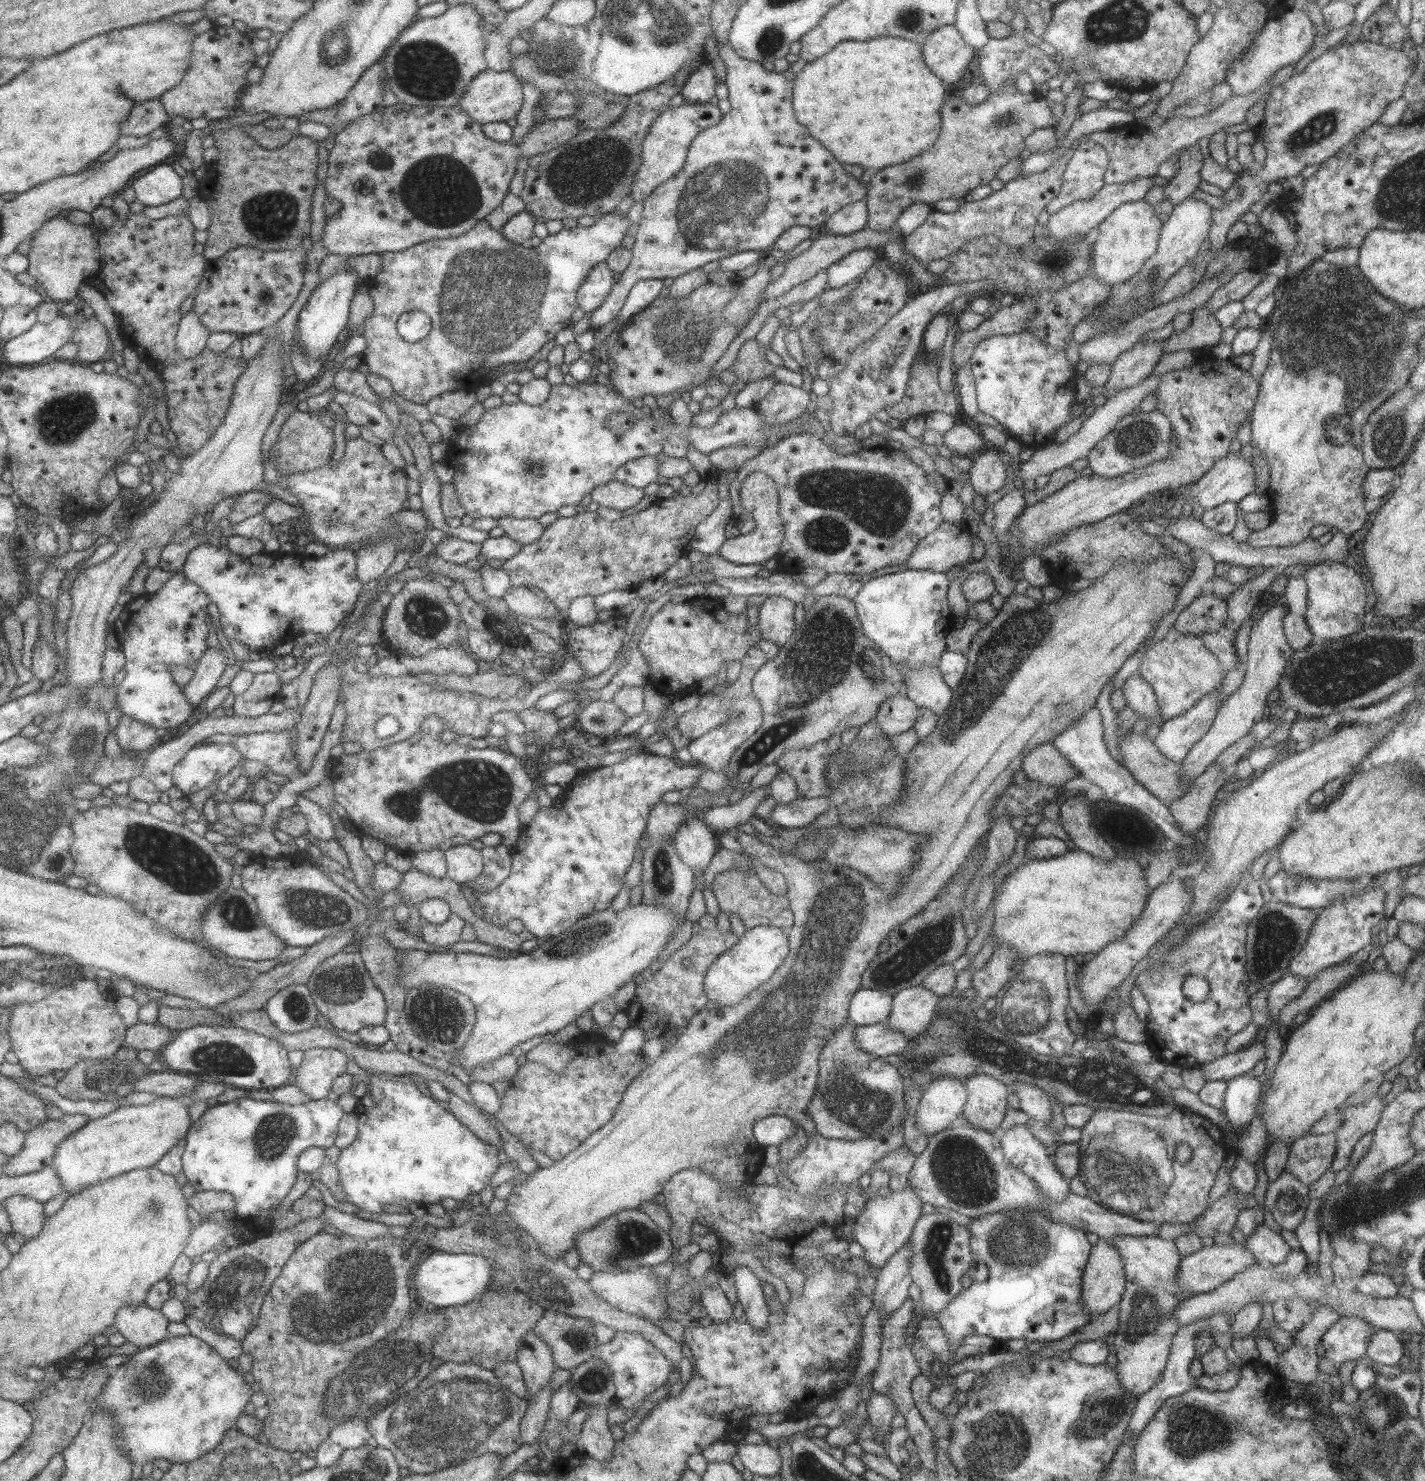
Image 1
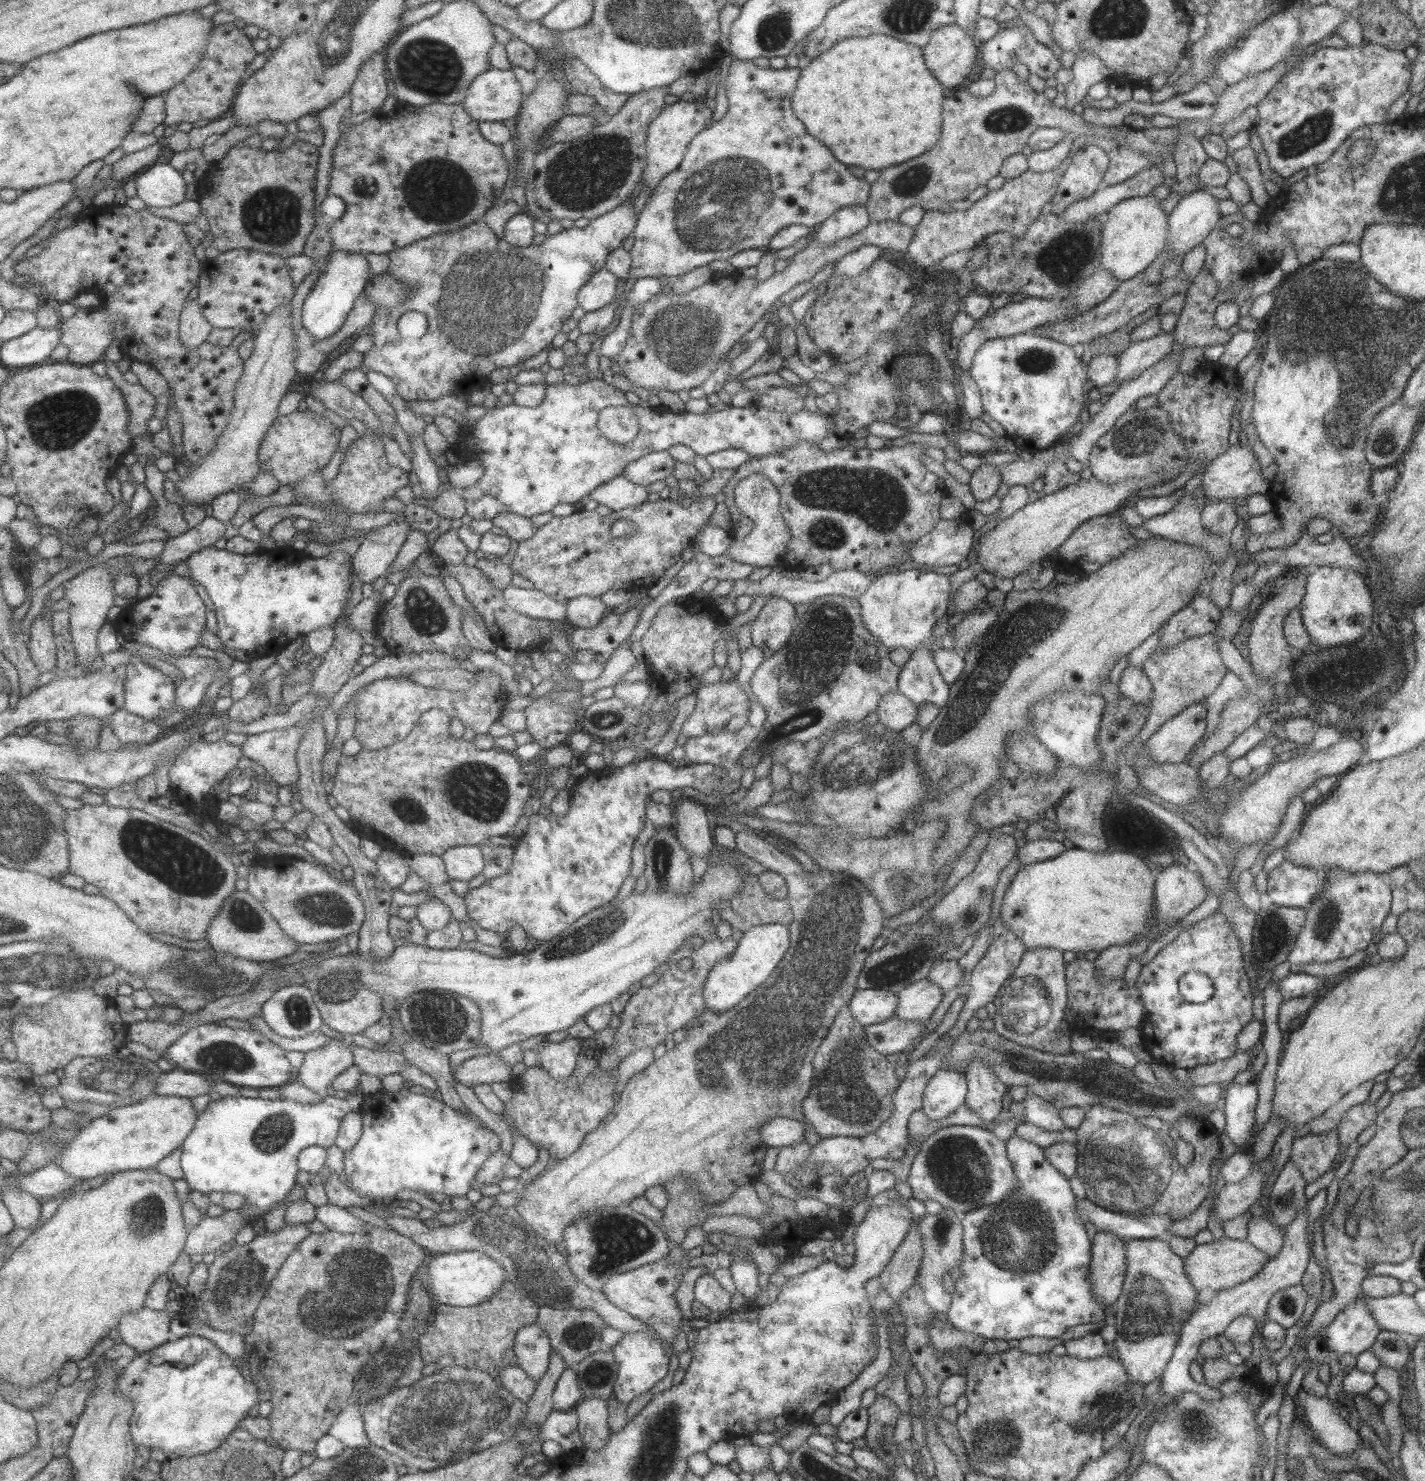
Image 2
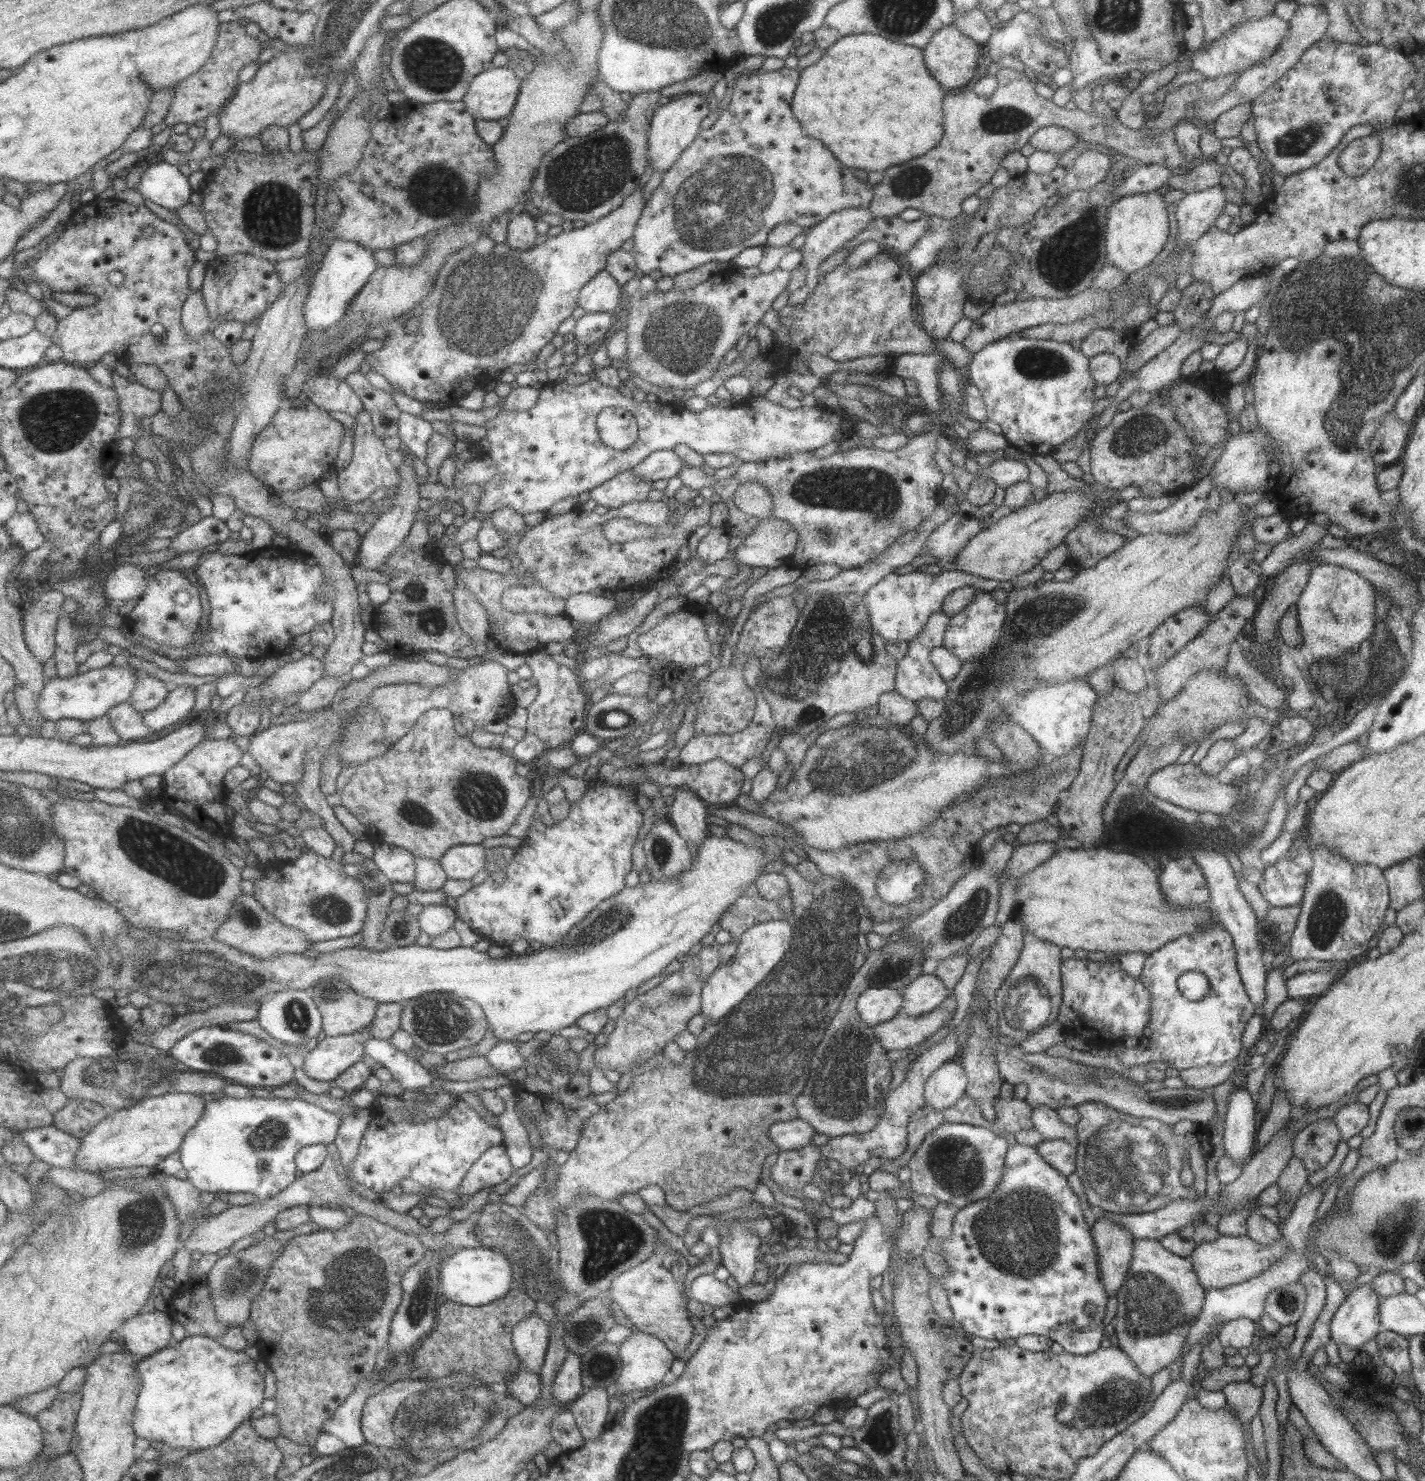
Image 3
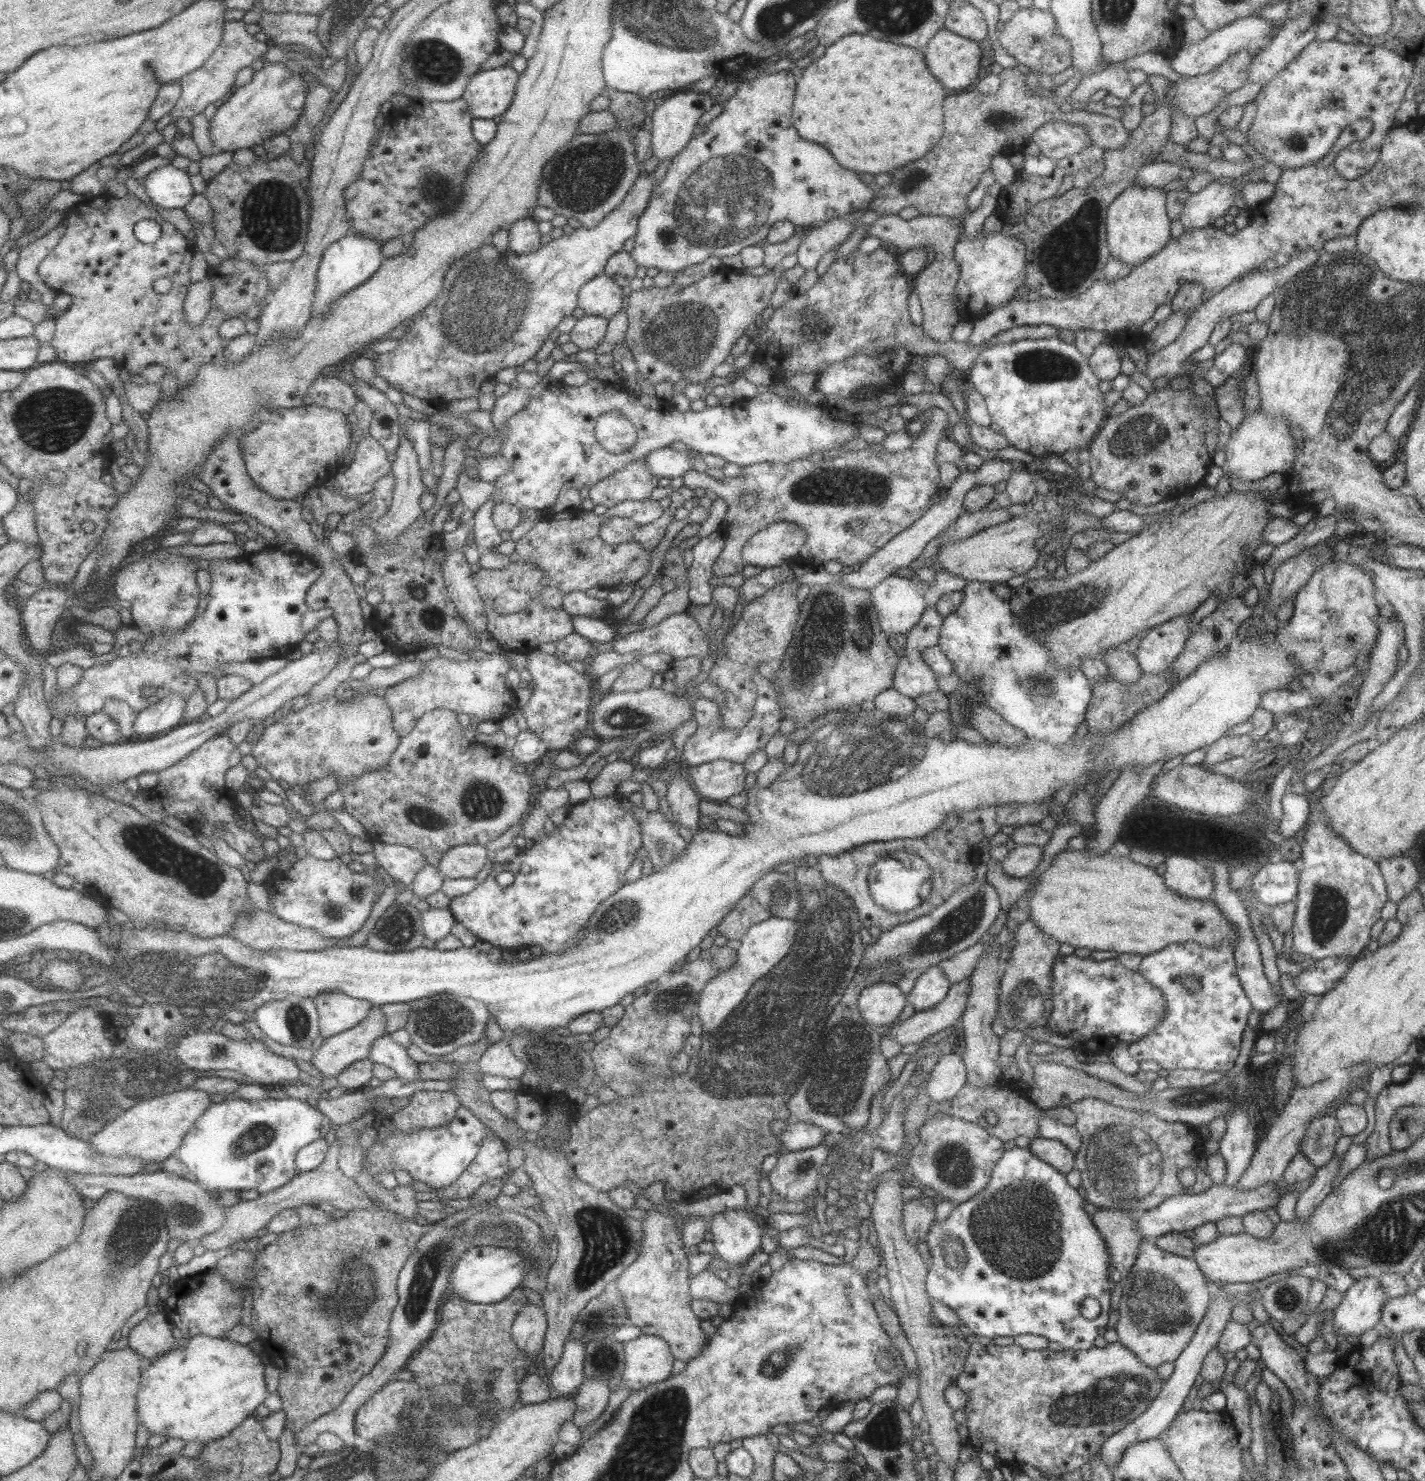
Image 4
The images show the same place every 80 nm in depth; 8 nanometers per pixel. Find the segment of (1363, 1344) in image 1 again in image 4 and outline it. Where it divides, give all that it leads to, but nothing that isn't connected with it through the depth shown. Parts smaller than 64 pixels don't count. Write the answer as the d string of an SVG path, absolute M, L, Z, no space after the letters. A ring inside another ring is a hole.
M1372 1272L1367 1273L1364 1277L1359 1277L1341 1294L1342 1300L1337 1308L1333 1310L1331 1323L1333 1329L1337 1330L1339 1334L1343 1334L1342 1337L1356 1342L1362 1332L1379 1325L1381 1310L1388 1298L1380 1287L1378 1276L1375 1276Z

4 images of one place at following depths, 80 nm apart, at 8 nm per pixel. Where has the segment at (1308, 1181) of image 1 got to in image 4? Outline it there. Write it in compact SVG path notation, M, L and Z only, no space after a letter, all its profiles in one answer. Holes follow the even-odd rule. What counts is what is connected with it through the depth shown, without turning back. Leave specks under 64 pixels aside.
M1333 1114L1317 1115L1309 1121L1301 1139L1299 1152L1315 1166L1321 1168L1334 1155L1335 1142L1342 1130Z

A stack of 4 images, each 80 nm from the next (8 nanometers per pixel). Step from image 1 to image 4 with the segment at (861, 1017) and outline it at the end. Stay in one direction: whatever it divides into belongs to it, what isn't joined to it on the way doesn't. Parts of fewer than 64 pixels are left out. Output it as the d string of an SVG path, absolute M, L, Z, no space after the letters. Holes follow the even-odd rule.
M875 983L859 991L860 1015L873 1026L891 1025L907 1011L906 996L891 983Z

